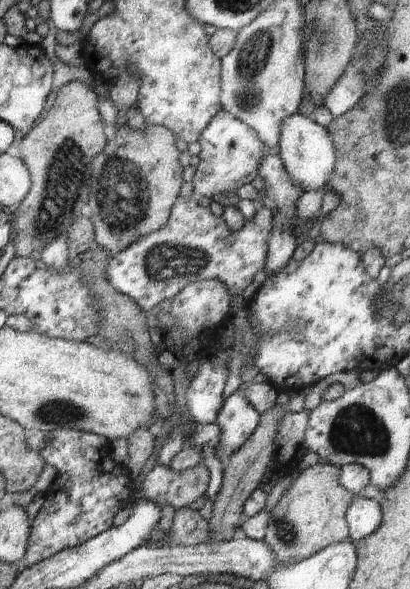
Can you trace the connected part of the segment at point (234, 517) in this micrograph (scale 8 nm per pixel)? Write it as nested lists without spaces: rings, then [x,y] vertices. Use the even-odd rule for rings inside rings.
[[[276,404],[271,410],[261,414],[259,426],[254,429],[250,438],[225,462],[222,487],[213,502],[213,516],[209,520],[210,543],[229,541],[234,538],[236,528],[240,527],[244,503],[250,498],[251,492],[258,489],[262,478],[267,476],[268,468],[275,458],[275,434],[279,420],[286,413],[290,413],[290,410],[284,411],[280,405]]]

